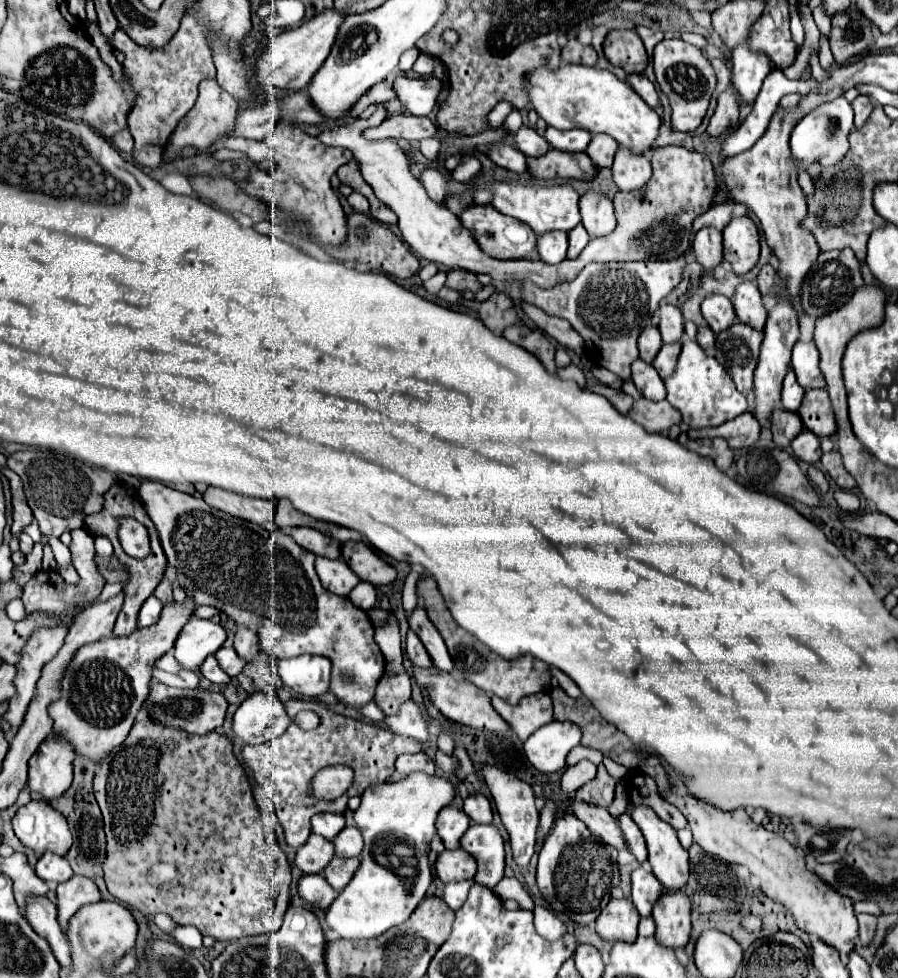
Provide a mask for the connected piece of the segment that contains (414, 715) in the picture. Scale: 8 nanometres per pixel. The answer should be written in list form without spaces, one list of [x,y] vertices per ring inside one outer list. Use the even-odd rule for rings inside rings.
[[[407,701],[401,707],[401,717],[387,717],[385,723],[389,725],[391,731],[413,737],[421,743],[427,743],[427,721],[423,719],[419,707],[413,701]]]

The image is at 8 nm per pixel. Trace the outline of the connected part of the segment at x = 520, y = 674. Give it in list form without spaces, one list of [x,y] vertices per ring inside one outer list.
[[[427,577],[427,579],[421,579],[419,581],[419,597],[423,597],[423,603],[425,603],[425,609],[429,613],[429,619],[435,623],[435,627],[439,629],[441,637],[445,639],[445,645],[449,649],[449,655],[453,657],[453,663],[455,663],[455,669],[463,675],[463,679],[475,683],[479,689],[487,691],[487,693],[493,693],[501,699],[505,699],[507,703],[515,705],[519,703],[519,699],[527,697],[527,695],[533,695],[533,693],[539,693],[539,691],[547,691],[549,689],[549,681],[551,681],[551,673],[549,673],[549,665],[531,657],[531,655],[523,655],[519,659],[513,659],[513,661],[507,661],[499,655],[495,655],[487,645],[483,645],[479,639],[475,639],[475,635],[471,635],[469,631],[463,631],[455,619],[451,617],[449,609],[447,609],[447,603],[435,583],[433,577]]]

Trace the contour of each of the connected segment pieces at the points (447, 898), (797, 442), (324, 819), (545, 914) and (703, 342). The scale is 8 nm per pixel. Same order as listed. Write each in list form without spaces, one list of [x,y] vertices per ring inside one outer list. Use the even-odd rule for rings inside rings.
[[[473,881],[447,883],[447,885],[445,885],[445,891],[443,891],[443,901],[445,901],[453,911],[457,911],[457,909],[465,903],[471,885],[473,885]]]
[[[803,429],[791,443],[793,455],[801,461],[807,461],[811,465],[819,465],[821,459],[821,447],[819,447],[819,437],[813,435],[811,431]]]
[[[319,813],[311,819],[311,825],[313,825],[313,833],[323,835],[325,839],[331,841],[345,827],[345,817],[335,813]]]
[[[535,907],[535,929],[545,939],[561,939],[567,933],[565,923],[545,907]]]
[[[701,325],[701,327],[699,327],[699,331],[697,331],[697,341],[699,341],[699,345],[701,345],[707,353],[713,353],[713,349],[715,349],[715,335],[713,335],[713,331],[711,331],[707,325]]]

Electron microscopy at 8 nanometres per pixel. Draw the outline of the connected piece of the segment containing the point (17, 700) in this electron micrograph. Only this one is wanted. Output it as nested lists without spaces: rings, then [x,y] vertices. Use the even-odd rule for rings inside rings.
[[[41,627],[39,631],[31,633],[29,643],[25,643],[21,651],[21,659],[15,665],[17,675],[13,679],[15,695],[9,699],[9,711],[5,713],[5,719],[11,723],[11,731],[5,733],[5,737],[11,741],[17,727],[23,721],[23,715],[35,695],[35,685],[39,681],[43,663],[51,661],[59,647],[63,645],[63,639],[67,635],[67,627]]]

